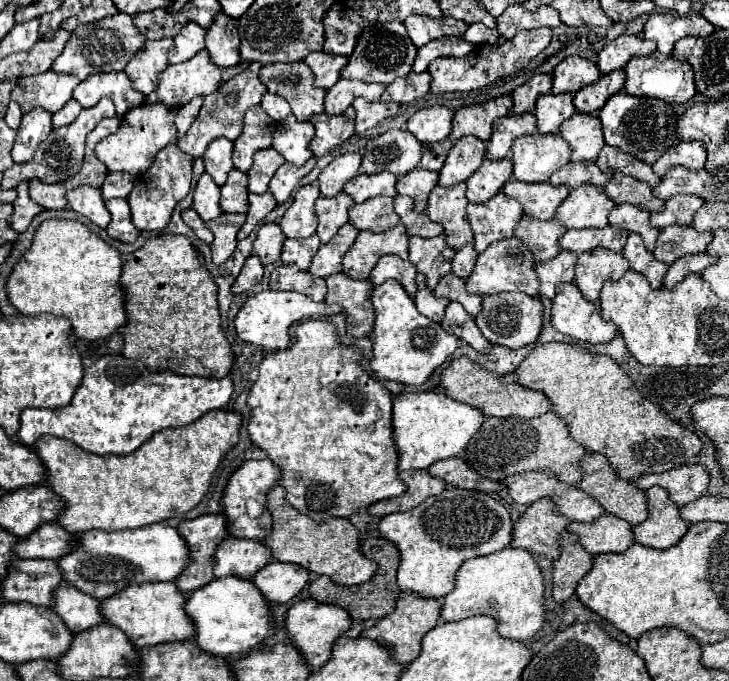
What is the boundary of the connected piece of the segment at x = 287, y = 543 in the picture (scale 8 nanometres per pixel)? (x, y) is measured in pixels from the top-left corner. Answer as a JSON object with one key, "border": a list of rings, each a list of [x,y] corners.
{"border":[[[275,486],[267,494],[267,502],[269,502],[267,506],[269,514],[273,518],[273,528],[263,542],[269,546],[275,560],[295,562],[299,566],[305,566],[309,572],[329,576],[335,584],[341,584],[341,586],[367,582],[377,570],[377,564],[367,560],[359,552],[359,532],[355,530],[355,526],[349,524],[347,518],[329,518],[317,524],[309,516],[303,516],[301,512],[297,512],[285,502],[281,486]]]}

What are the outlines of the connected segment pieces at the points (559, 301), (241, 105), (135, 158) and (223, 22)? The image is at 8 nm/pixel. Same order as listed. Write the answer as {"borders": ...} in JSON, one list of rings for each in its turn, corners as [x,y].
{"borders":[[[[561,284],[557,288],[551,308],[551,324],[561,334],[589,344],[605,344],[617,334],[617,328],[601,318],[599,308],[587,302],[575,284]]],[[[247,68],[245,72],[233,76],[231,80],[223,82],[223,84],[217,88],[217,92],[213,92],[213,94],[209,94],[209,96],[205,98],[199,116],[195,118],[195,122],[193,122],[191,128],[189,128],[189,132],[185,134],[185,138],[183,138],[177,146],[179,146],[187,156],[199,158],[199,156],[203,156],[203,152],[205,152],[205,148],[207,148],[207,144],[209,144],[211,140],[221,138],[221,136],[225,136],[225,138],[229,138],[229,140],[235,140],[235,138],[241,134],[241,130],[243,130],[243,114],[245,114],[249,108],[257,106],[257,104],[261,102],[261,98],[263,98],[265,92],[267,92],[265,84],[263,84],[263,82],[259,80],[259,76],[257,76],[255,72],[251,72],[249,68]]],[[[161,102],[157,104],[141,104],[139,108],[129,110],[117,132],[107,136],[95,146],[97,158],[107,166],[109,172],[129,172],[129,174],[141,174],[149,170],[149,164],[153,164],[153,156],[165,148],[169,142],[175,140],[175,110],[163,106]]],[[[219,12],[219,16],[213,20],[213,26],[207,30],[205,46],[211,54],[211,60],[219,68],[229,68],[241,62],[239,54],[239,34],[235,20]]]]}

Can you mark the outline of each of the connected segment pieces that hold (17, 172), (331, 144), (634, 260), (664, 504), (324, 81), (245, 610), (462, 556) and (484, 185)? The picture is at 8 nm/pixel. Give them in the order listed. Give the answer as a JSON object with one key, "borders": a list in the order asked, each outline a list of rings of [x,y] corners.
{"borders":[[[[101,98],[97,106],[93,106],[89,110],[83,110],[77,116],[77,120],[73,120],[73,124],[63,126],[63,128],[53,128],[51,134],[47,136],[47,140],[43,140],[43,144],[37,148],[31,162],[13,164],[9,170],[3,172],[3,186],[7,190],[11,190],[11,188],[17,188],[17,184],[21,184],[23,180],[29,182],[29,180],[37,178],[45,184],[57,184],[57,182],[65,182],[65,180],[73,178],[81,170],[81,164],[83,164],[83,158],[85,158],[85,136],[97,126],[99,120],[109,118],[109,116],[115,116],[115,106],[109,98]]],[[[349,108],[347,112],[343,112],[339,116],[329,116],[329,114],[321,112],[321,114],[311,116],[309,122],[315,126],[315,136],[309,144],[309,148],[315,158],[321,158],[323,154],[331,152],[335,146],[339,146],[353,134],[355,110]]],[[[629,234],[627,244],[623,248],[623,256],[629,260],[631,270],[643,274],[649,280],[653,290],[663,286],[663,276],[667,272],[667,266],[657,262],[655,256],[651,252],[647,252],[647,248],[643,246],[643,240],[641,240],[639,234]]],[[[659,486],[649,488],[645,492],[645,498],[649,516],[645,522],[631,528],[635,542],[657,550],[677,544],[689,526],[681,520],[679,508],[669,500],[667,492],[661,490]]],[[[313,52],[305,58],[305,64],[315,74],[315,86],[329,90],[341,76],[341,68],[349,62],[345,56],[333,56],[327,52]]],[[[235,576],[213,578],[209,584],[193,590],[185,600],[185,612],[195,626],[193,640],[203,652],[213,656],[243,654],[273,632],[269,608],[261,592],[249,580]]],[[[447,488],[443,494],[433,496],[419,504],[413,510],[407,512],[397,512],[389,514],[379,522],[379,532],[385,540],[397,546],[399,550],[399,568],[397,568],[397,586],[401,592],[415,592],[423,598],[441,598],[453,588],[453,574],[457,572],[459,564],[477,558],[477,556],[487,556],[493,552],[499,552],[507,548],[511,540],[511,528],[513,520],[503,504],[499,504],[495,498],[483,492],[475,490],[457,490],[457,488]]],[[[485,158],[479,172],[467,180],[467,200],[471,204],[483,204],[493,196],[497,196],[503,190],[505,182],[509,182],[511,178],[513,170],[509,158],[495,162]]]]}

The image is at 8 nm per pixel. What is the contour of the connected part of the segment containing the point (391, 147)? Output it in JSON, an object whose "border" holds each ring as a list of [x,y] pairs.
{"border":[[[389,130],[367,142],[363,172],[377,174],[389,170],[397,176],[407,174],[419,166],[421,148],[421,142],[407,130]]]}

